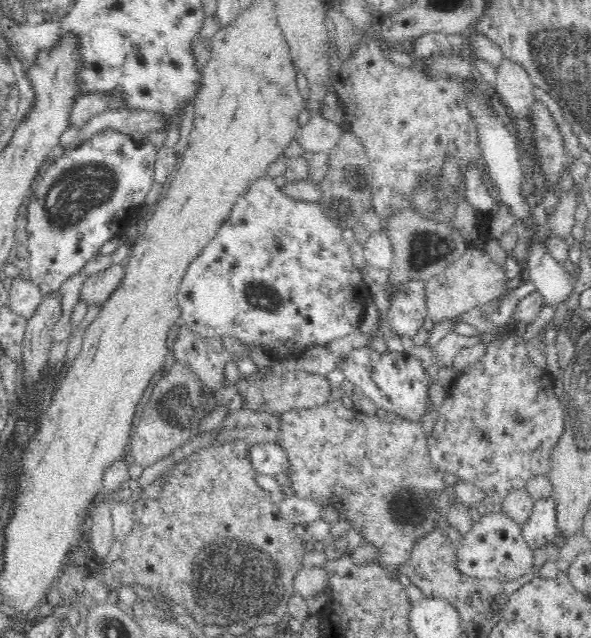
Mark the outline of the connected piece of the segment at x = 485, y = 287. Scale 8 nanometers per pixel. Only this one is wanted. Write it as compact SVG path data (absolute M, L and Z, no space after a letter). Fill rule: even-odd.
M468 249L461 258L449 265L425 283L426 307L428 318L435 325L447 320L459 318L461 315L475 308L485 307L491 300L501 298L505 291L515 284L507 285L503 282L506 268L500 268L484 252L474 252Z

